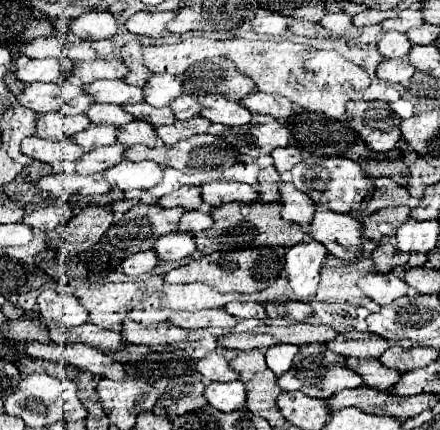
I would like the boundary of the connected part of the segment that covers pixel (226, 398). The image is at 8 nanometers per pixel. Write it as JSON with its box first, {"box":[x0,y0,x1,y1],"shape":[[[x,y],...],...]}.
{"box":[203,380,245,412],"shape":[[[233,380],[227,384],[211,382],[203,396],[211,406],[215,406],[221,412],[233,412],[245,406],[245,386],[241,380]]]}

